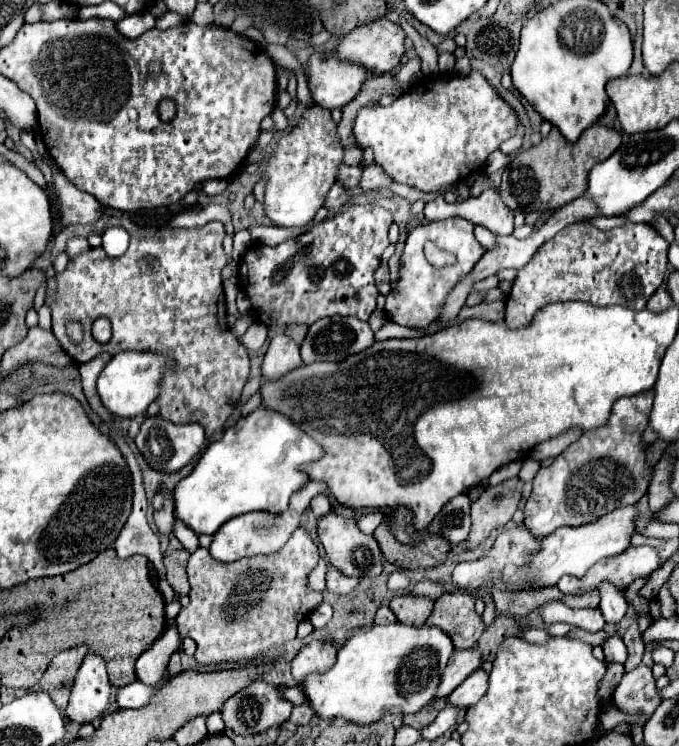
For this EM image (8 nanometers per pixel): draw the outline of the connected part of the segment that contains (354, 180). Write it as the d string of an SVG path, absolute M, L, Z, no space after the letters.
M345 164L339 166L337 182L339 182L343 188L355 188L355 186L359 184L359 178L361 178L359 166L345 166Z

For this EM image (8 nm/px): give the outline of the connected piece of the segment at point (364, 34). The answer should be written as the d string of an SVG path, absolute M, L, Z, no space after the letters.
M379 18L375 22L369 24L361 24L357 28L353 28L337 46L337 56L343 62L349 64L359 64L365 70L373 72L373 74L385 74L397 68L405 48L403 48L403 40L405 40L405 32L399 24L393 24L389 18Z

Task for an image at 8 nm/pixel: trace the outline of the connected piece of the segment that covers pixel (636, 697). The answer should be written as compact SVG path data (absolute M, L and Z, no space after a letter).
M639 664L631 672L625 672L623 680L613 692L613 700L625 714L637 716L641 712L643 726L662 702L657 694L655 679L651 676L651 668L647 664Z

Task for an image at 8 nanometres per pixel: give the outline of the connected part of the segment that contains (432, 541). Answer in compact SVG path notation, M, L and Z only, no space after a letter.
M381 524L373 536L379 542L385 560L393 560L393 564L401 568L431 568L441 564L449 552L449 544L441 536L425 536L417 546L399 544L385 524Z

